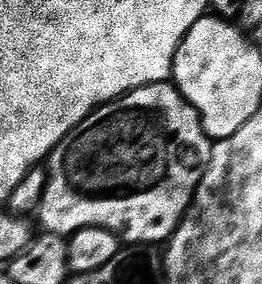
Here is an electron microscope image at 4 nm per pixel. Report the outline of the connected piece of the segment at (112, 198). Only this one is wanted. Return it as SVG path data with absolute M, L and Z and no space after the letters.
M172 82L152 83L146 87L140 87L122 95L114 103L104 103L96 111L92 111L71 133L67 133L67 137L63 137L63 141L59 141L59 145L47 160L45 191L41 195L41 201L36 208L35 215L41 218L42 225L53 235L68 237L79 229L102 227L129 245L164 244L173 236L173 232L177 230L181 220L185 218L185 212L193 204L193 195L197 192L197 187L205 176L205 166L211 161L212 152L213 143L201 127L201 118L197 116L197 110L181 96L181 92Z

